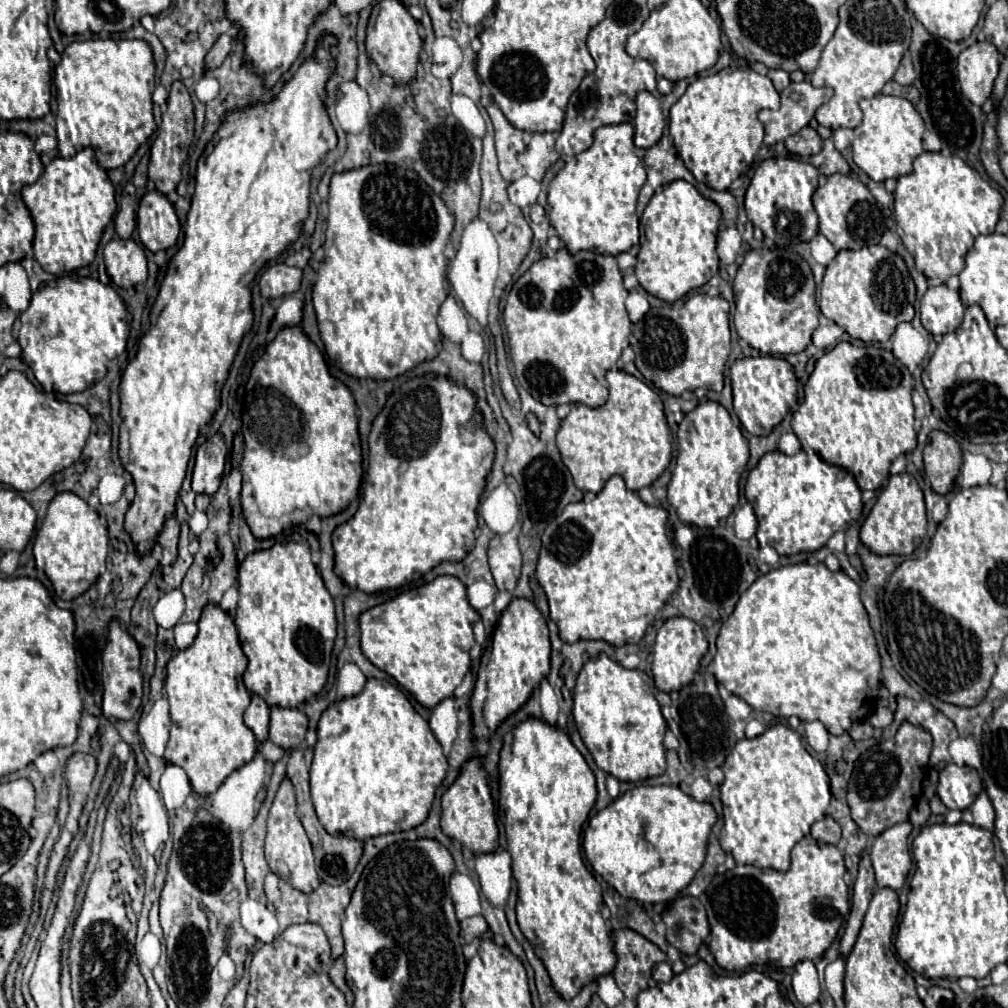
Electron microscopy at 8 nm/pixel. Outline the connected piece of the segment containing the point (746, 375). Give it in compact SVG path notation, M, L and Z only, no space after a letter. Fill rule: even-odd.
M774 355L744 357L730 365L732 379L733 409L750 435L768 435L784 415L796 405L798 381L788 361Z

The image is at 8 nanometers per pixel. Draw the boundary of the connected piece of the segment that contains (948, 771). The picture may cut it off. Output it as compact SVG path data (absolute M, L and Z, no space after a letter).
M950 763L940 771L938 795L948 809L960 809L960 811L968 809L980 791L982 781L976 769L958 767Z

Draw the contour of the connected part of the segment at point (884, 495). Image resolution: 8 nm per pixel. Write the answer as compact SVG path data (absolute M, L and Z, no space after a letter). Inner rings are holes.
M910 473L890 475L886 487L880 491L870 515L862 523L860 539L876 555L912 555L926 535L926 503L918 481Z

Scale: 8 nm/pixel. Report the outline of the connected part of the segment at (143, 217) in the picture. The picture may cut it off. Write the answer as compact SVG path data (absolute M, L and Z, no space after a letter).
M156 189L148 191L140 201L136 220L140 241L152 253L158 249L168 249L176 243L180 223L174 215L174 205L164 193Z

